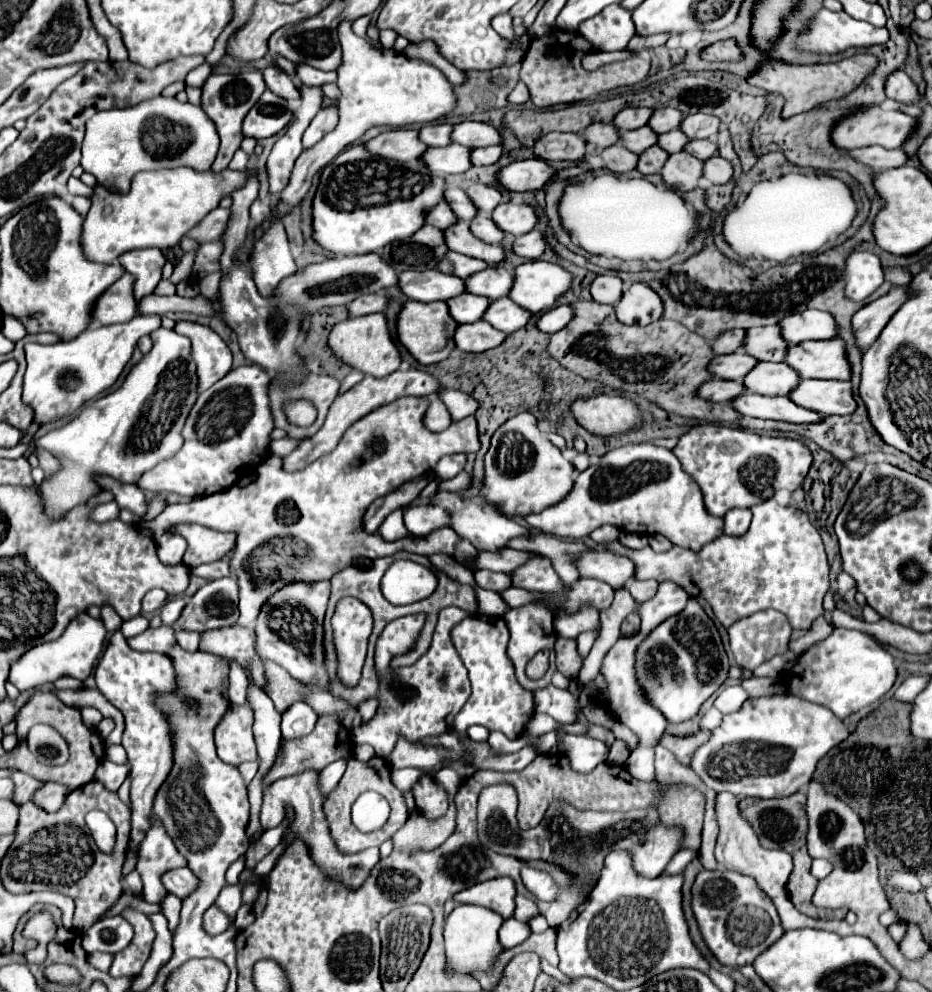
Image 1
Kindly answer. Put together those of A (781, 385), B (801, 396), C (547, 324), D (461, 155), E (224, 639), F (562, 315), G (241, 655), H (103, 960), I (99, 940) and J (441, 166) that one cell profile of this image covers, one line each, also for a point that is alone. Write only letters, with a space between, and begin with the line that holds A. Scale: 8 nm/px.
A
B
C F
D J
E G
H
I

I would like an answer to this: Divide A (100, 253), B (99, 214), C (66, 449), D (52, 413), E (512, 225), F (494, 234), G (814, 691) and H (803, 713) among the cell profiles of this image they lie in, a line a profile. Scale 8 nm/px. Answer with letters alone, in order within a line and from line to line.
A B
C
D
E
F
G
H

